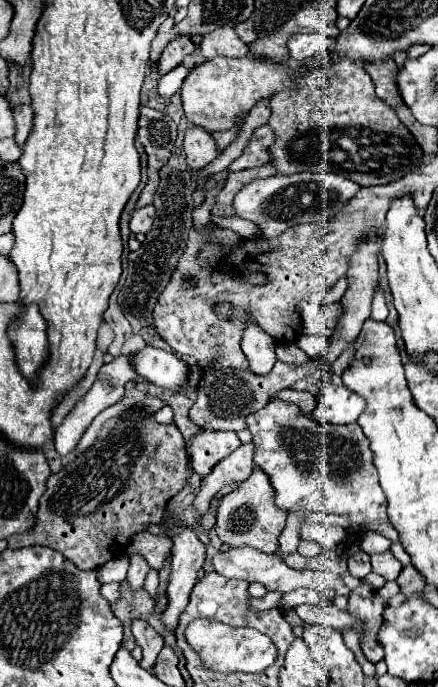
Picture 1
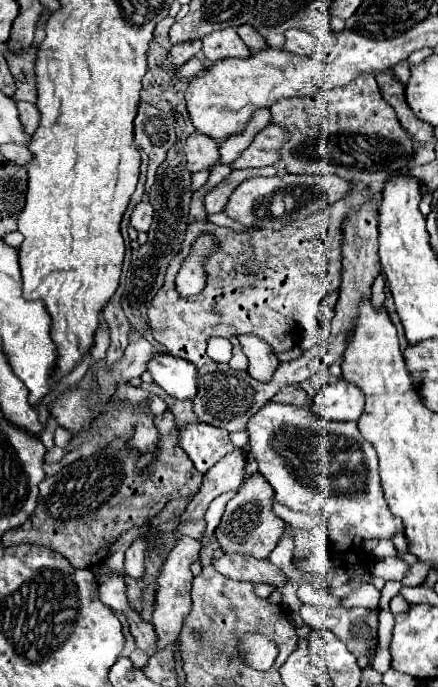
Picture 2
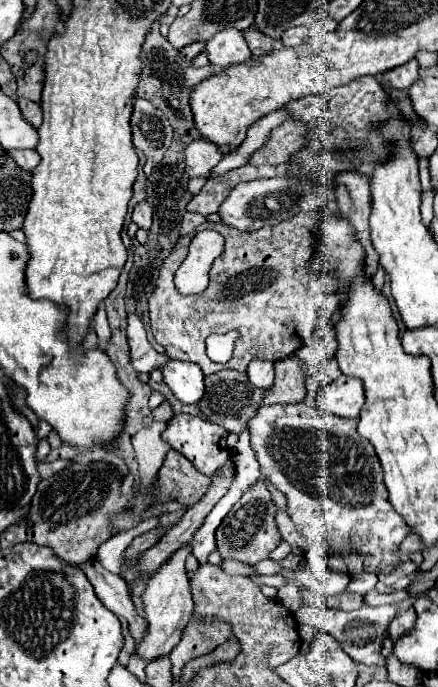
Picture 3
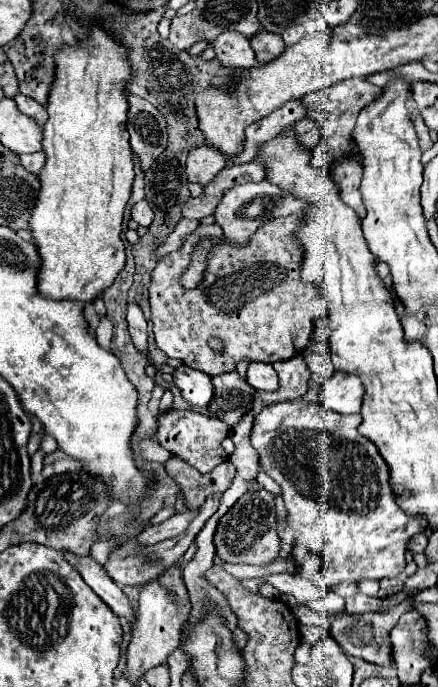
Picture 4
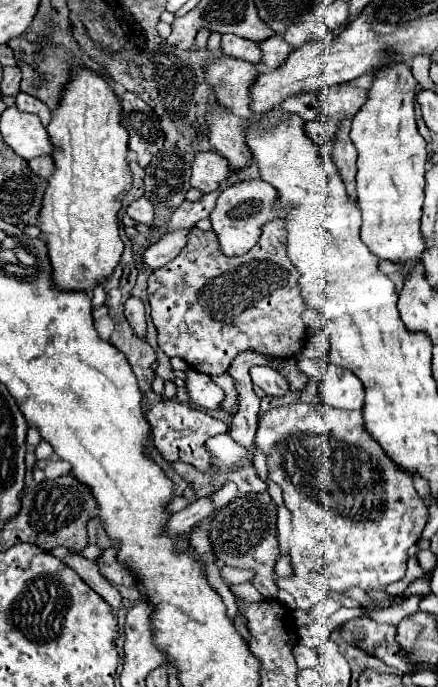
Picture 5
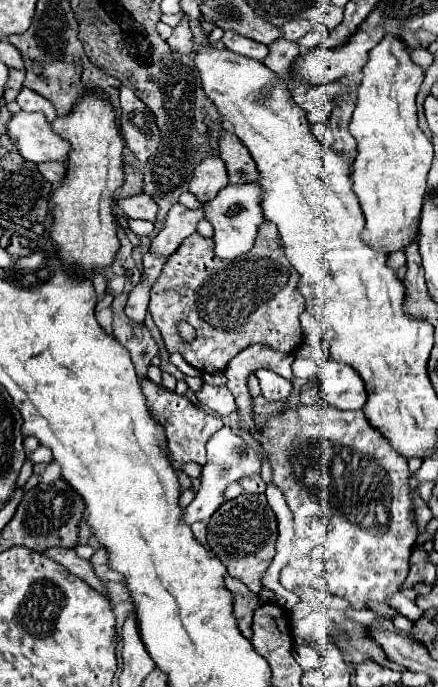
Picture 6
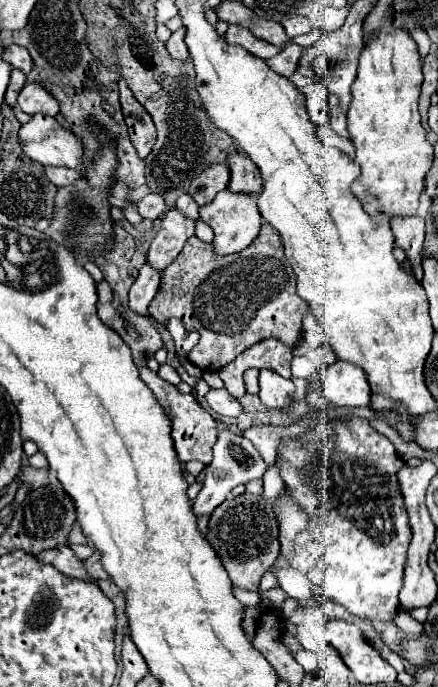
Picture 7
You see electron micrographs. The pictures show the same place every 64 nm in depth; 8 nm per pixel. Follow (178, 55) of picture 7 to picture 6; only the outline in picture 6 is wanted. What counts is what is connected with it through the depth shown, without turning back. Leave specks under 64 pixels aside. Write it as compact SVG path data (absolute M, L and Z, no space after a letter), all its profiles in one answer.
M184 16L182 22L174 28L174 34L168 38L168 46L174 50L174 52L180 52L180 54L190 54L194 44L192 44L192 32L190 32L190 26L188 26L188 18Z

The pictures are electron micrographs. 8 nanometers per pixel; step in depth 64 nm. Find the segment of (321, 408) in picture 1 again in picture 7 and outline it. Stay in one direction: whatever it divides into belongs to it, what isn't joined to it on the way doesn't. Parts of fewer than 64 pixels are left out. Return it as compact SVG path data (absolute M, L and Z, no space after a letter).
M334 362L322 370L322 392L336 406L368 406L372 392L362 368L348 362Z

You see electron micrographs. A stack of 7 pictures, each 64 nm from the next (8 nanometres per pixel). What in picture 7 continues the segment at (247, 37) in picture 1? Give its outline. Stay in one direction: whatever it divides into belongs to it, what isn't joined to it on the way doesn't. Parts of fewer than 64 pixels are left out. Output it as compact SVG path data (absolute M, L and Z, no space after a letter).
M290 42L290 44L284 46L284 50L282 50L278 56L266 60L266 64L268 64L274 72L278 72L280 76L290 78L290 76L296 72L296 68L298 68L300 56L302 56L302 46L296 46L296 44Z

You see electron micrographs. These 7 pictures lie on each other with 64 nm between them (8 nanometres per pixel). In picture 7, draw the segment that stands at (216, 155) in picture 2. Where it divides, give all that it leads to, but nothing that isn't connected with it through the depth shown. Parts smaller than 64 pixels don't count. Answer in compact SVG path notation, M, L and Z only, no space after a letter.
M224 164L210 166L196 180L192 180L190 196L194 198L194 202L198 206L210 204L218 192L228 188L228 180L230 180L228 166L224 166Z

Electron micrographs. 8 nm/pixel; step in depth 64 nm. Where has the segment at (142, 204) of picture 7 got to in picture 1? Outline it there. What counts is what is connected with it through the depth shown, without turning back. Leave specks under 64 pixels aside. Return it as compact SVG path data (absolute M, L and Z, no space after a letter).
M144 206L144 208L136 208L132 218L130 218L130 230L134 234L148 234L152 228L152 220L154 220L154 206Z

